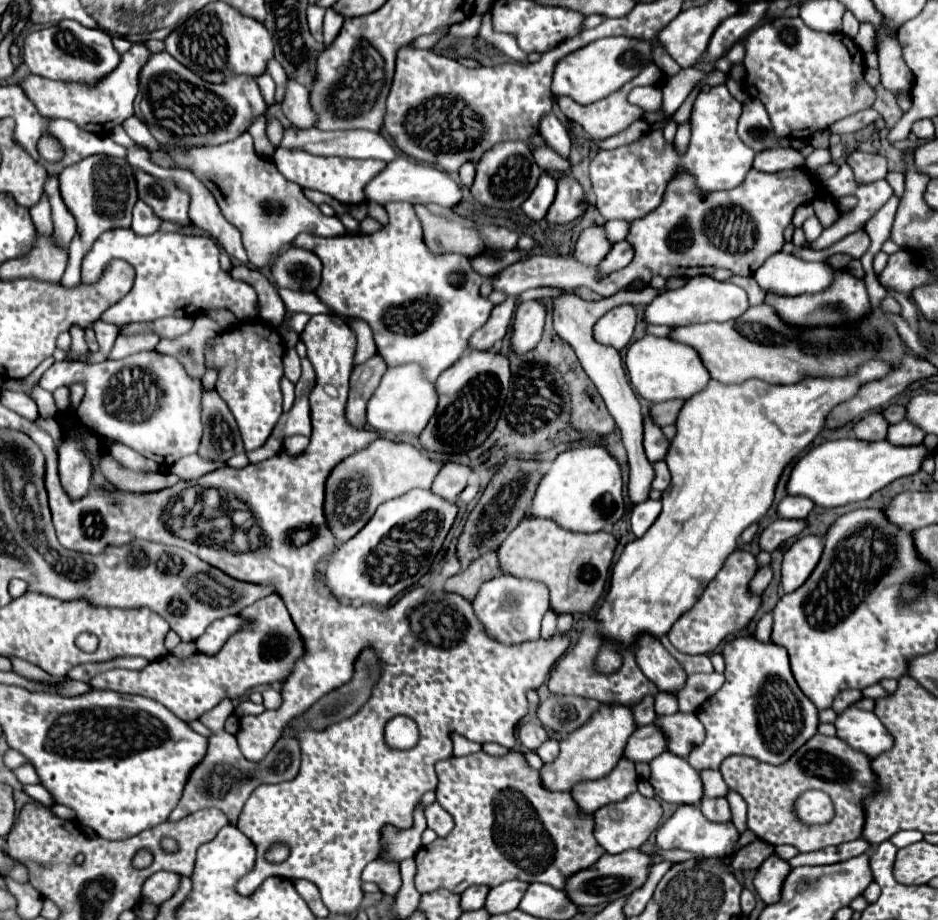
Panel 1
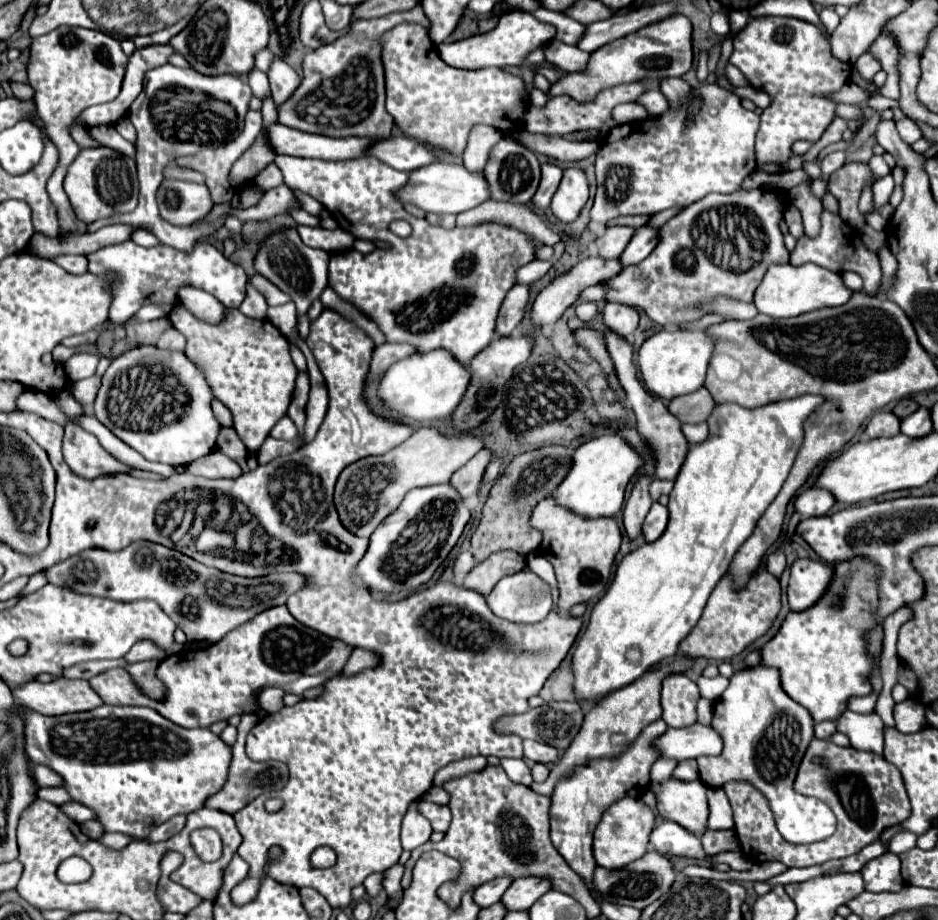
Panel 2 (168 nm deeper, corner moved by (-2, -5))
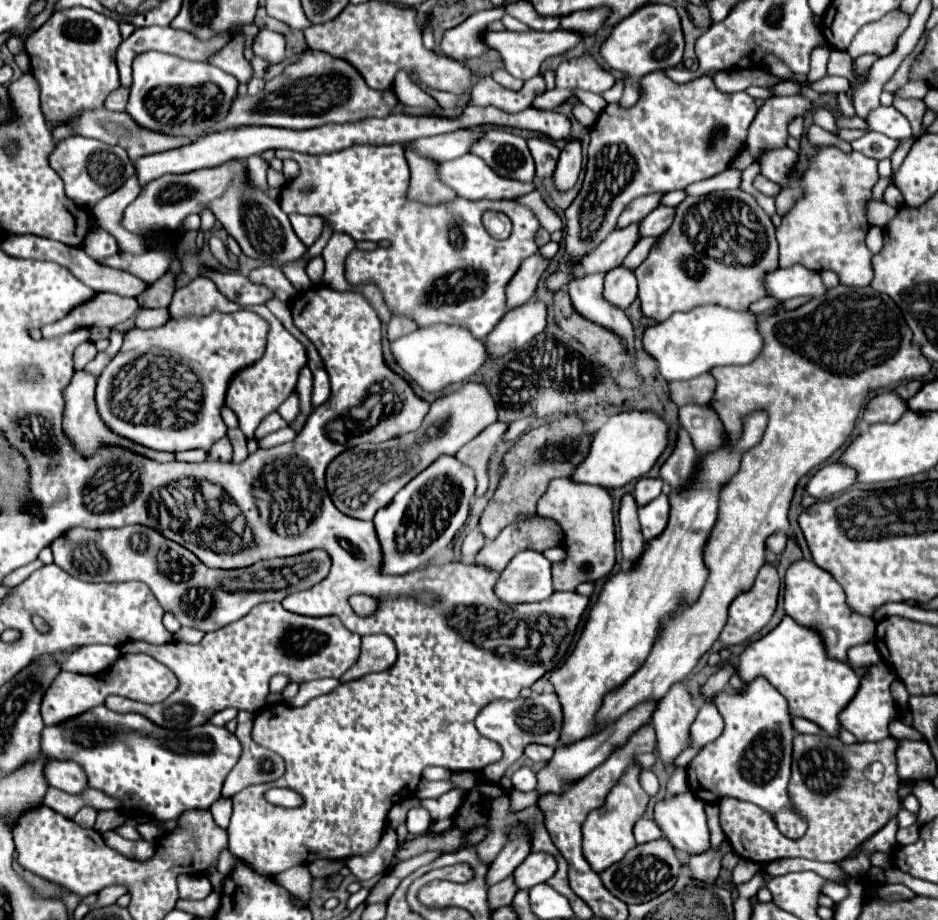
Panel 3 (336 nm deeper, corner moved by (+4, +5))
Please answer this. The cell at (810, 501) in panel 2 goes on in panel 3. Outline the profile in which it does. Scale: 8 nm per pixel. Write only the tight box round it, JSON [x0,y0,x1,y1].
[807,461,857,499]

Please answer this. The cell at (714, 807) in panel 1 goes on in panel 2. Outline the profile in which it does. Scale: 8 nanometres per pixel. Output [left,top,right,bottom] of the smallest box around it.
[701,829,739,855]

